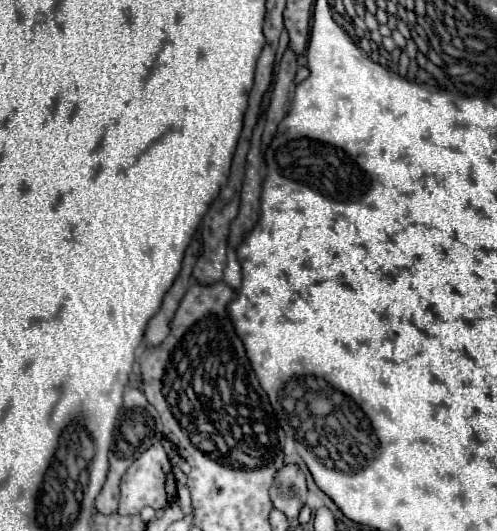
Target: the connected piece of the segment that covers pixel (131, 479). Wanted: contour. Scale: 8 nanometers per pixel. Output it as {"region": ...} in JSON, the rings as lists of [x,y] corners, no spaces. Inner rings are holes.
{"region":[[[153,445],[147,449],[135,463],[127,469],[127,473],[121,479],[121,499],[119,499],[119,513],[121,515],[139,515],[143,507],[151,509],[165,509],[171,505],[171,501],[177,495],[177,483],[171,473],[169,457],[163,449],[163,445]]]}

